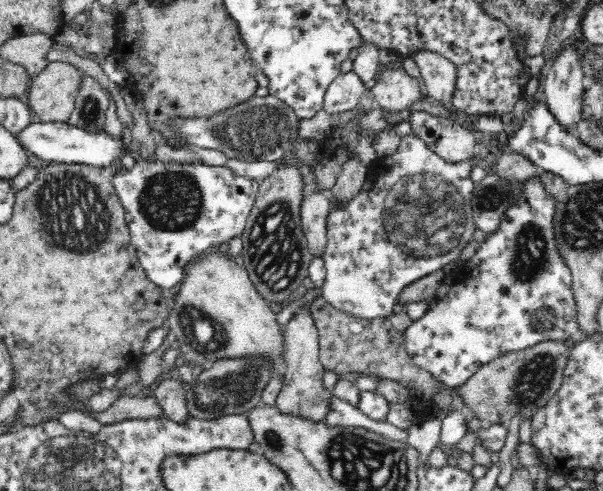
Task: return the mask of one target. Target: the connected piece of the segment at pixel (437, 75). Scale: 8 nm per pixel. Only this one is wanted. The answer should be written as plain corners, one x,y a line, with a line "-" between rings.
419,51
412,56
424,85
424,92
432,100
441,100
449,113
459,113
454,105
459,68
448,57
431,51

